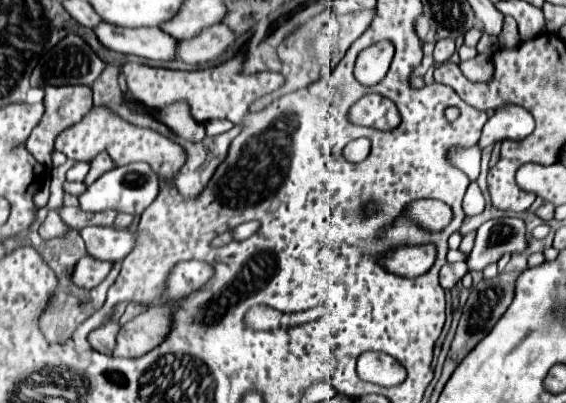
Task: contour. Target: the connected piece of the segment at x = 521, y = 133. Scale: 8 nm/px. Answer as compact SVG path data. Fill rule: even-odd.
M505 103L503 107L495 109L495 115L485 123L479 145L487 147L505 139L525 139L527 135L531 135L533 127L533 117L527 109L513 103Z

